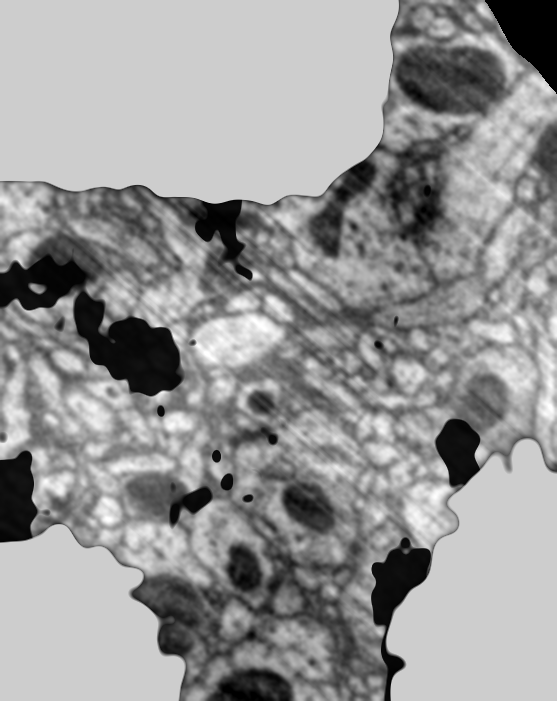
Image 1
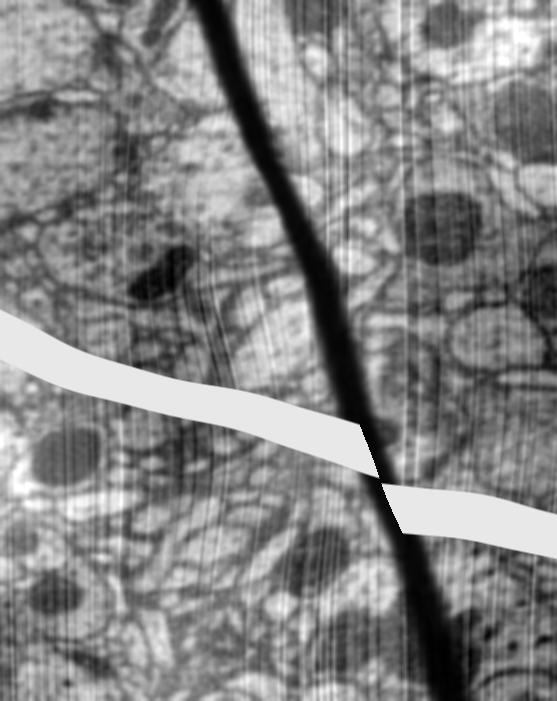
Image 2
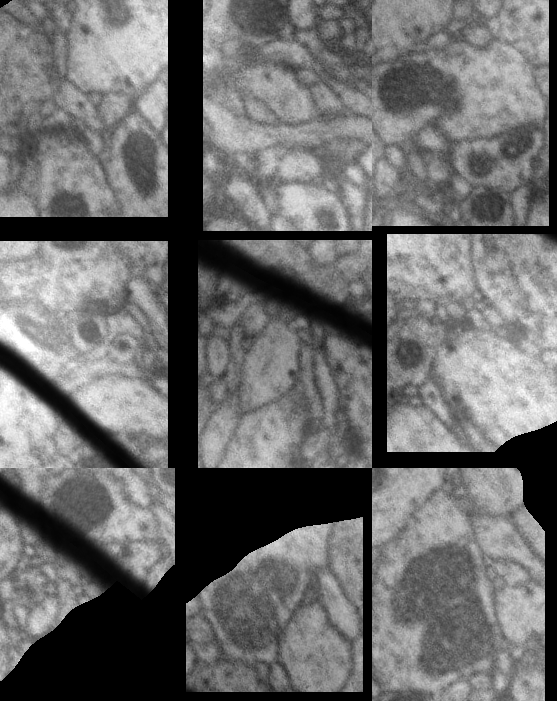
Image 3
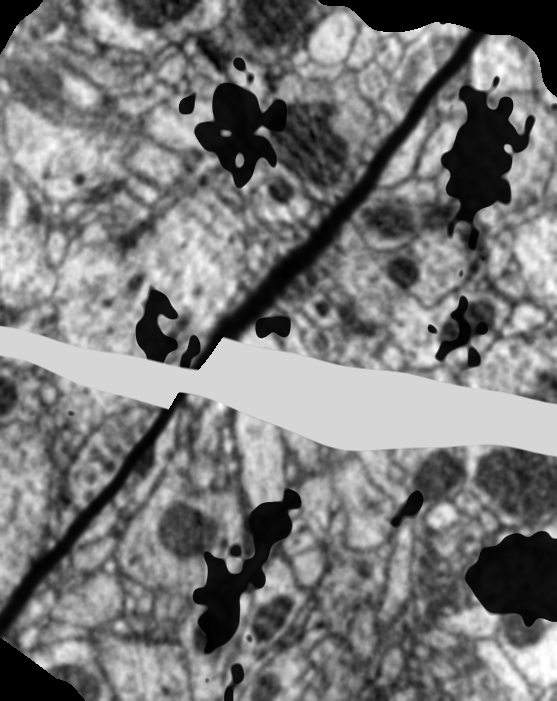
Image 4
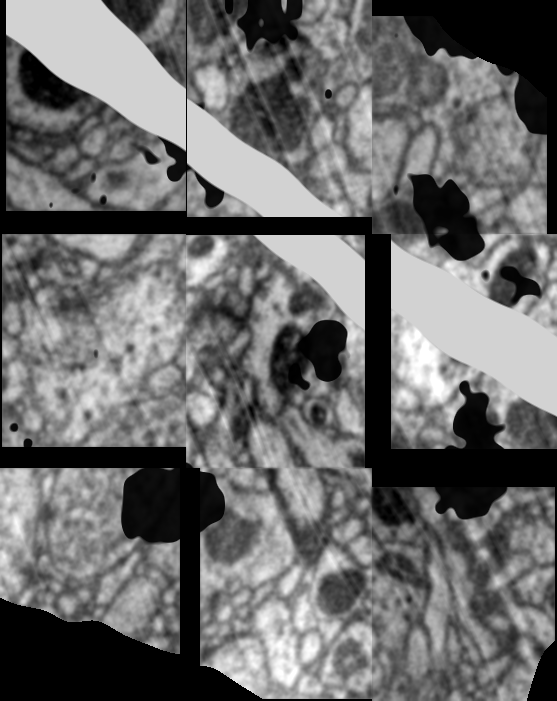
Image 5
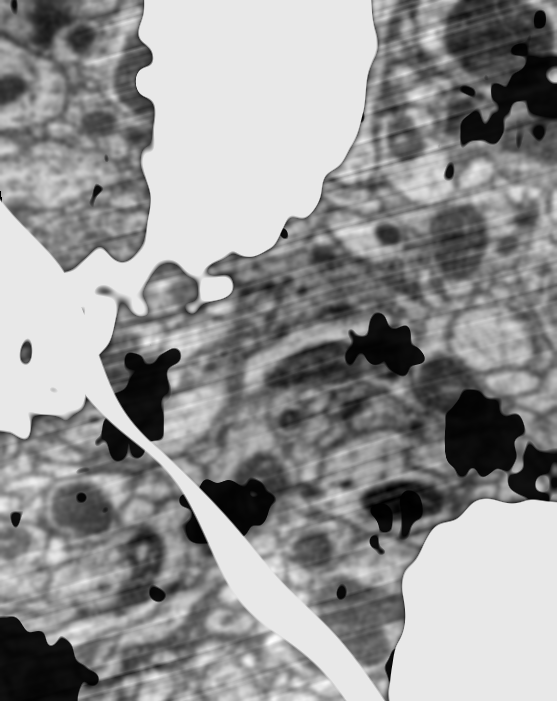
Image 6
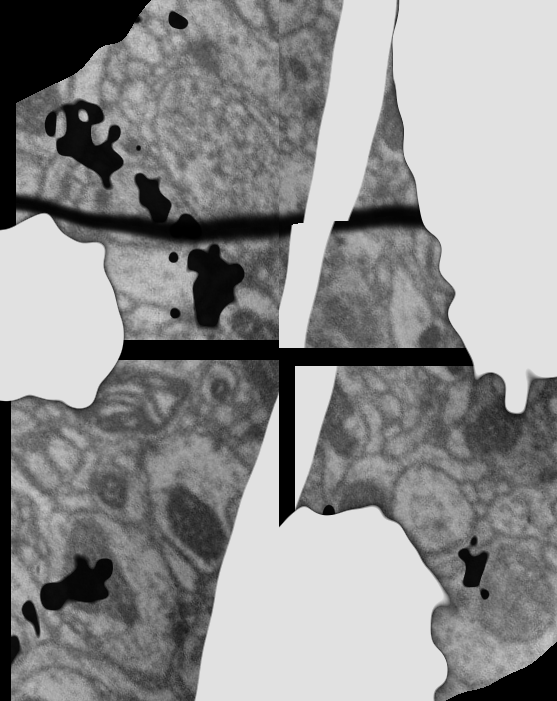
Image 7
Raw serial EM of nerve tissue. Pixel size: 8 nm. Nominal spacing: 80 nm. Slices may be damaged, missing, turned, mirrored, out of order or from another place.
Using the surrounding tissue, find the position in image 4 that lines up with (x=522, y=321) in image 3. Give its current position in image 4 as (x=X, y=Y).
(x=75, y=498)

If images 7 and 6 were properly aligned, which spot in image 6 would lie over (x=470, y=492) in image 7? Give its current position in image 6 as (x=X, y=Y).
(x=491, y=299)

